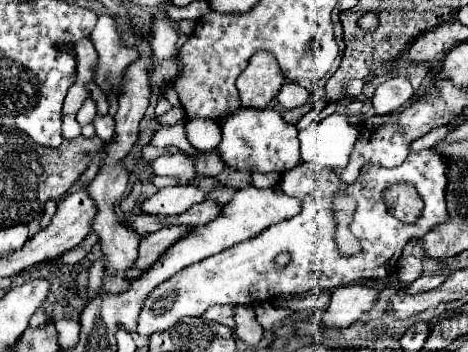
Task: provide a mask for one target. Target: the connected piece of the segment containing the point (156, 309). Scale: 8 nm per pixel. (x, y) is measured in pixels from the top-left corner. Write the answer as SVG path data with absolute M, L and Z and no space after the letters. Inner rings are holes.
M435 148L411 152L407 160L397 168L365 166L365 170L361 170L361 178L357 178L355 184L343 184L335 178L331 170L315 170L305 162L295 166L293 170L283 174L281 188L303 200L301 212L289 220L269 226L255 238L249 238L241 244L231 246L229 250L191 264L161 282L161 286L157 286L153 294L149 294L143 306L137 332L151 336L153 332L171 328L181 318L201 316L213 304L253 306L277 294L309 294L321 290L331 292L355 280L381 280L393 274L407 240L421 238L433 226L443 224L451 218L445 202L445 192L449 184L447 172L449 158ZM397 182L413 184L423 198L425 206L421 210L421 216L411 224L397 220L385 204L385 190ZM335 194L347 194L357 202L351 230L361 242L361 250L351 256L341 254L335 244L337 218L333 216L331 208ZM283 252L287 252L291 260L287 266L277 266L275 258Z

